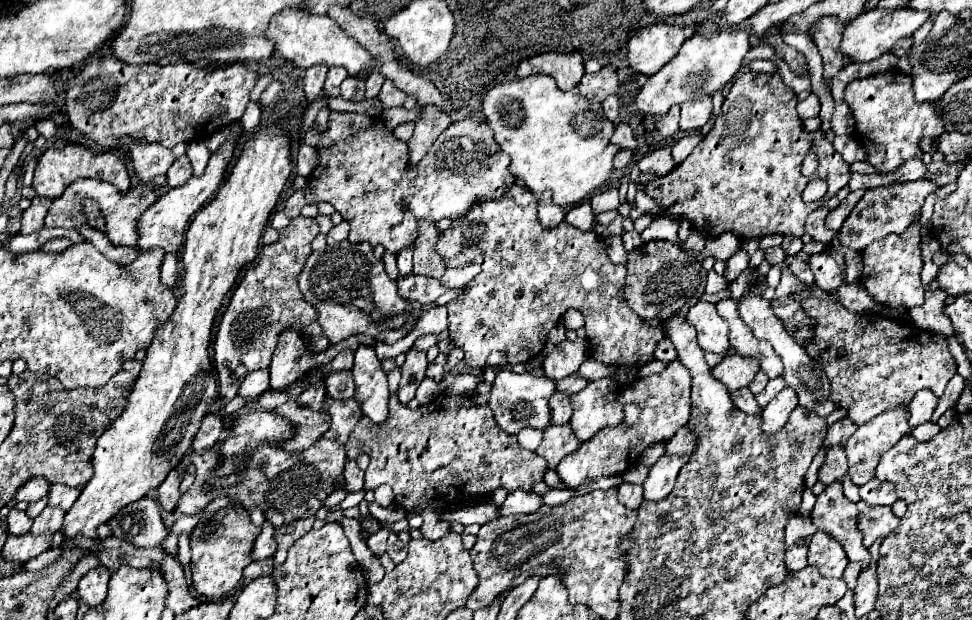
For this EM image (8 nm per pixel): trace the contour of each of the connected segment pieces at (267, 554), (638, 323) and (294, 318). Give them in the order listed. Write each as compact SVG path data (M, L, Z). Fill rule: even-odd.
M270 522L262 526L262 532L258 534L254 548L252 548L252 560L266 560L272 558L276 552L276 542L274 542L274 528Z
M514 184L514 196L502 196L500 200L476 204L464 218L456 220L446 232L440 234L436 252L444 258L446 266L462 266L464 262L474 260L484 266L482 272L468 282L468 294L448 304L450 338L464 350L464 362L470 368L484 368L492 350L506 352L510 364L536 358L546 344L548 332L568 308L576 308L586 316L586 336L592 344L592 356L604 364L630 364L640 368L654 360L654 348L664 338L664 330L638 318L624 302L622 288L626 266L616 266L610 262L602 238L592 236L592 232L582 232L566 222L560 222L556 228L544 228L536 216L536 196L522 184ZM592 272L600 276L600 288L596 288L596 292L592 292Z
M292 218L288 228L280 232L278 242L262 246L256 266L248 266L244 278L236 286L228 308L220 316L214 340L214 364L222 400L234 398L244 376L252 370L270 366L282 330L290 328L302 334L306 326L316 322L316 308L302 298L298 276L312 252L310 244L318 232L318 222L314 218Z

